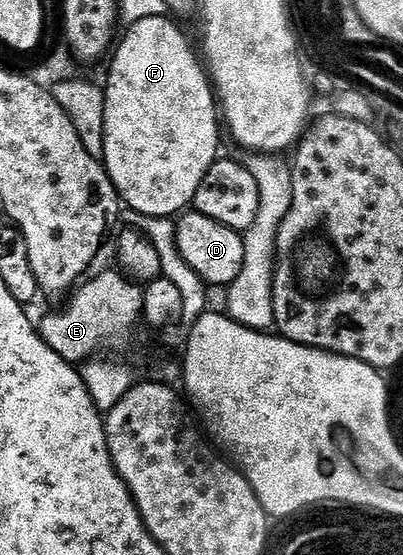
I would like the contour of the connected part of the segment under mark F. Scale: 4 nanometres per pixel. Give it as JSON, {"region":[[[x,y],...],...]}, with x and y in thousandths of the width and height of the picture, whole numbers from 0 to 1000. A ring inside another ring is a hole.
{"region":[[[404,29],[347,34],[342,40],[320,41],[318,54],[323,56],[305,65],[303,77],[293,85],[288,85],[290,81],[280,85],[280,90],[285,88],[283,106],[273,112],[273,135],[263,141],[263,151],[258,150],[263,193],[258,195],[256,274],[248,285],[278,324],[290,355],[300,362],[305,357],[325,371],[335,387],[352,386],[360,391],[419,393],[459,380],[479,366],[516,303],[543,283],[541,227],[546,234],[546,205],[536,196],[536,171],[526,160],[526,150],[484,85],[479,90],[469,72],[452,63],[449,50],[437,41],[419,40],[417,34],[419,31]]]}

